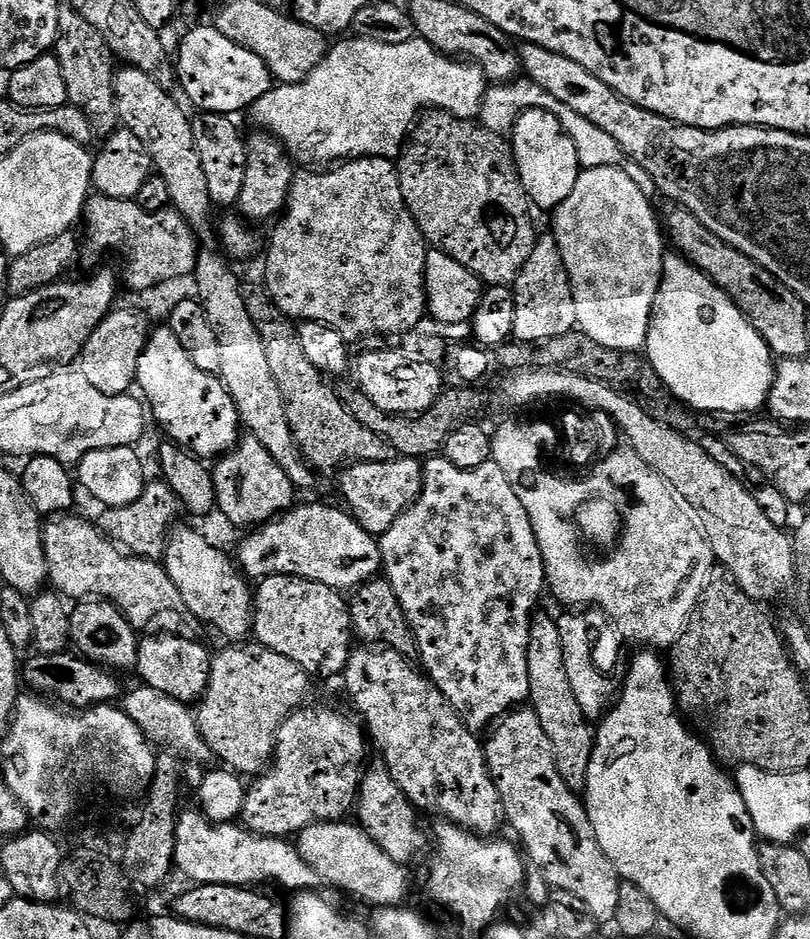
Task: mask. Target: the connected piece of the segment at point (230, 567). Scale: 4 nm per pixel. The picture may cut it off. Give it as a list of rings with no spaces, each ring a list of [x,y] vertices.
[[[181,526],[173,527],[169,537],[168,537],[168,549],[164,551],[164,559],[162,561],[164,565],[164,569],[166,570],[166,574],[170,574],[170,582],[174,582],[174,586],[178,586],[178,594],[180,595],[181,605],[186,609],[188,607],[188,612],[192,616],[197,616],[200,620],[205,620],[206,623],[209,624],[212,628],[217,628],[218,631],[221,632],[222,635],[225,636],[225,641],[228,642],[244,642],[249,639],[250,633],[254,628],[254,592],[250,587],[249,581],[245,579],[242,575],[239,567],[234,563],[233,557],[232,560],[227,556],[226,553],[223,552],[220,548],[215,548],[214,545],[211,544],[210,541],[207,540],[206,537],[203,536],[200,532],[195,532],[192,528],[180,528]]]

